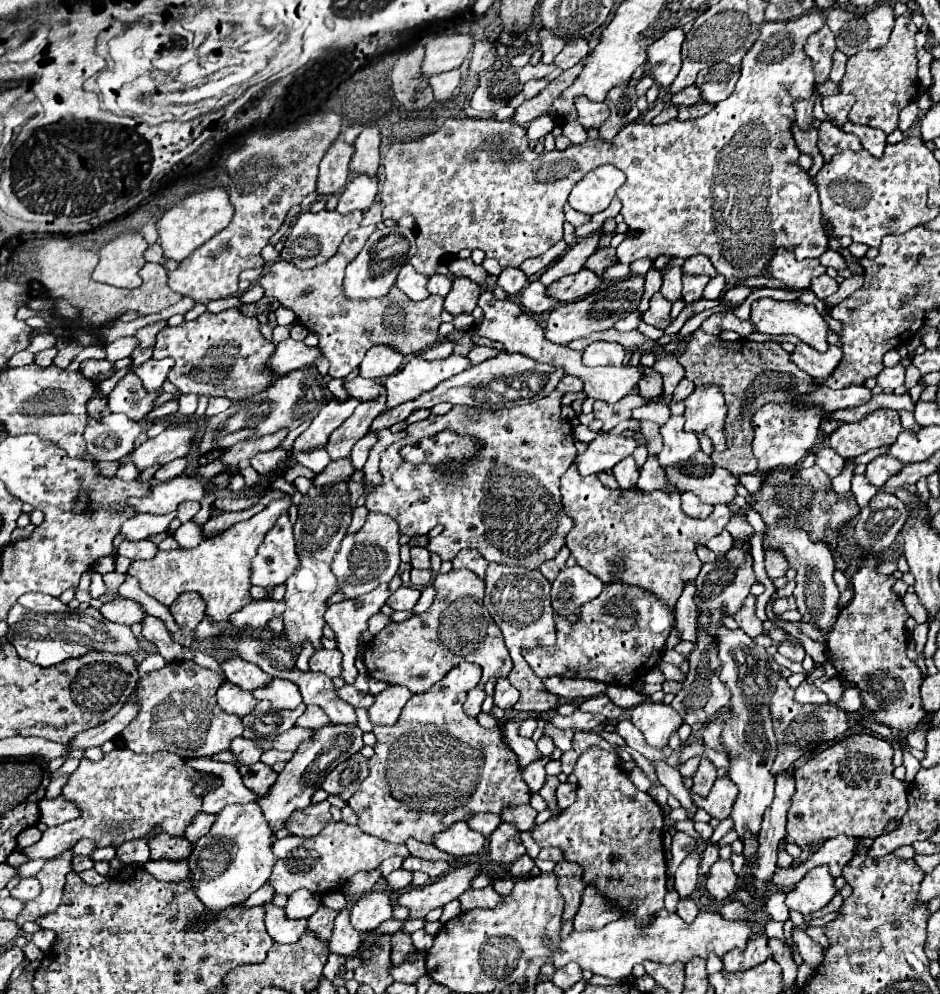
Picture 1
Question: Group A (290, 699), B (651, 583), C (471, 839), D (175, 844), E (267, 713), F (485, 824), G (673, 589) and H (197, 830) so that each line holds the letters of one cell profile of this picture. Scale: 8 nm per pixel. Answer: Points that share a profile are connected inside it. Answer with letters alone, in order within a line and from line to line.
A
B G
C
D
E
F
H

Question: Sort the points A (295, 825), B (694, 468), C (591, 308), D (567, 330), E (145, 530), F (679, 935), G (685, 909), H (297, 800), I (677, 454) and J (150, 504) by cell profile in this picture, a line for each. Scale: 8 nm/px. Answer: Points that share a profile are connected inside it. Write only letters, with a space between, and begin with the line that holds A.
A
B
C D
E
F
G
H
I
J

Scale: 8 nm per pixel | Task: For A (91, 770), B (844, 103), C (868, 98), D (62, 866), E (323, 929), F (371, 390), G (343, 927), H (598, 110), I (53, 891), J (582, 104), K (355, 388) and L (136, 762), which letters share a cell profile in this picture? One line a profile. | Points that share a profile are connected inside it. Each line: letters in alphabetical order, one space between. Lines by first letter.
A L
B
C
D I
E
F K
G
H J

